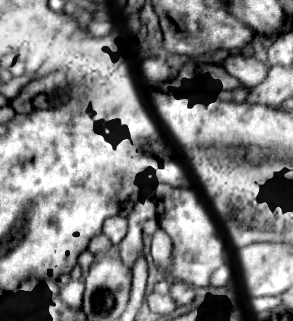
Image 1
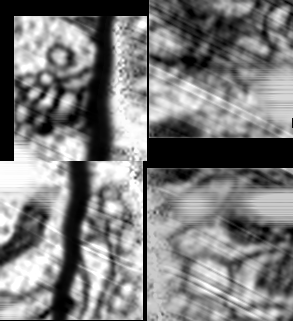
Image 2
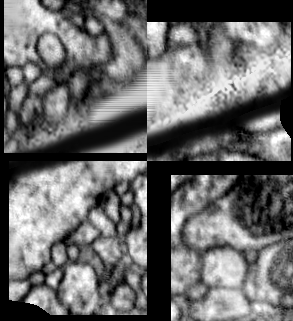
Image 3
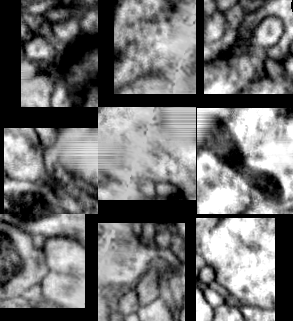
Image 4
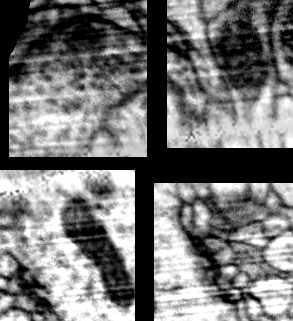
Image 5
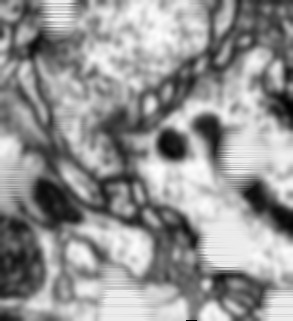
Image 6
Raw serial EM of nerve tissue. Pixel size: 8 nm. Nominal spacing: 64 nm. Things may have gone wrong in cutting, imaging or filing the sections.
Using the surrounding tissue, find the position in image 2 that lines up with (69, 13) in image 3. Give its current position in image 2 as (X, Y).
(83, 25)

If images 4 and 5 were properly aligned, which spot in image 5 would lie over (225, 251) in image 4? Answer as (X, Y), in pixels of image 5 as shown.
(203, 303)

